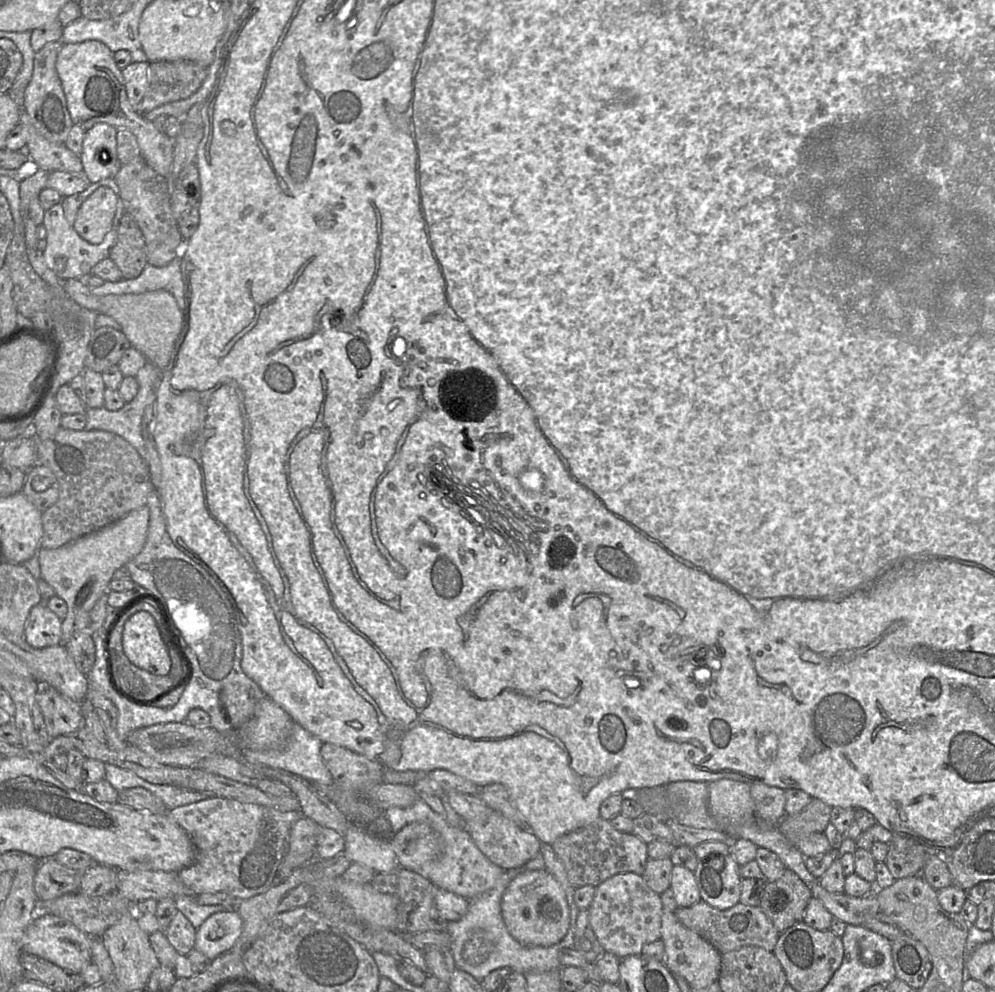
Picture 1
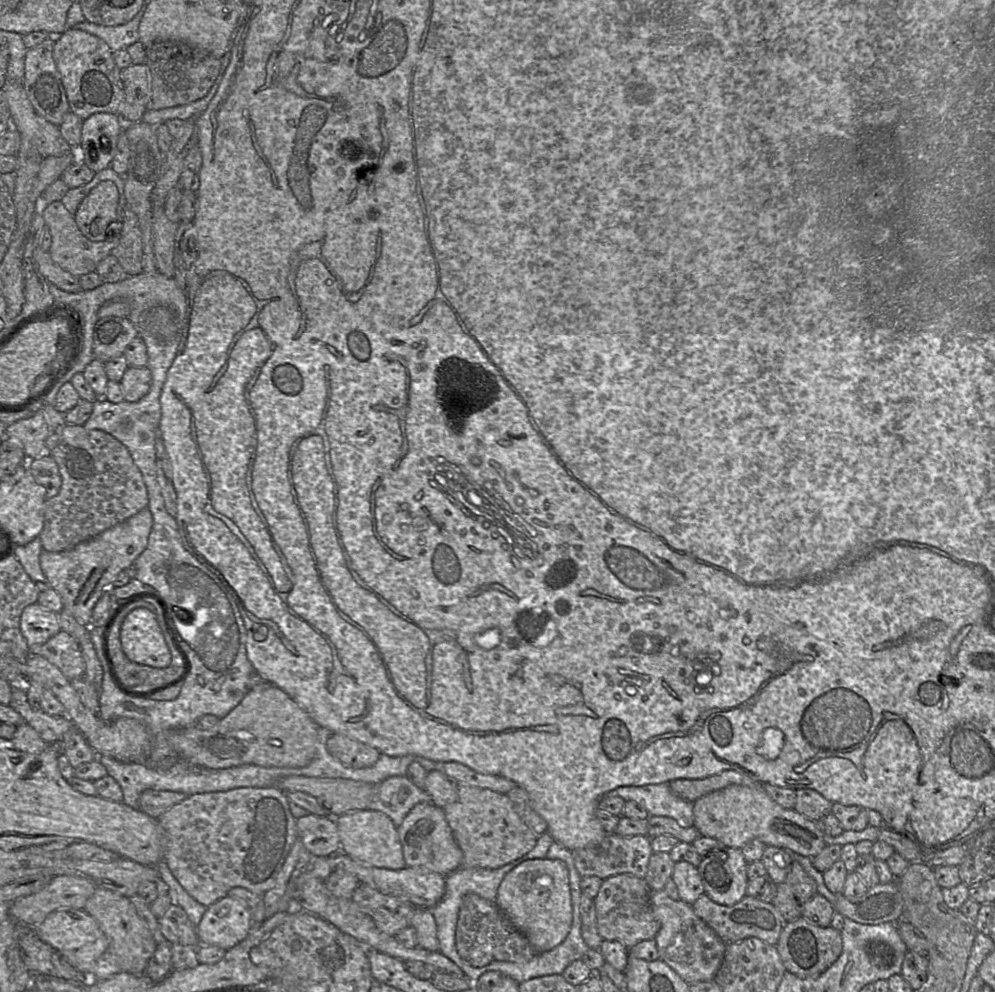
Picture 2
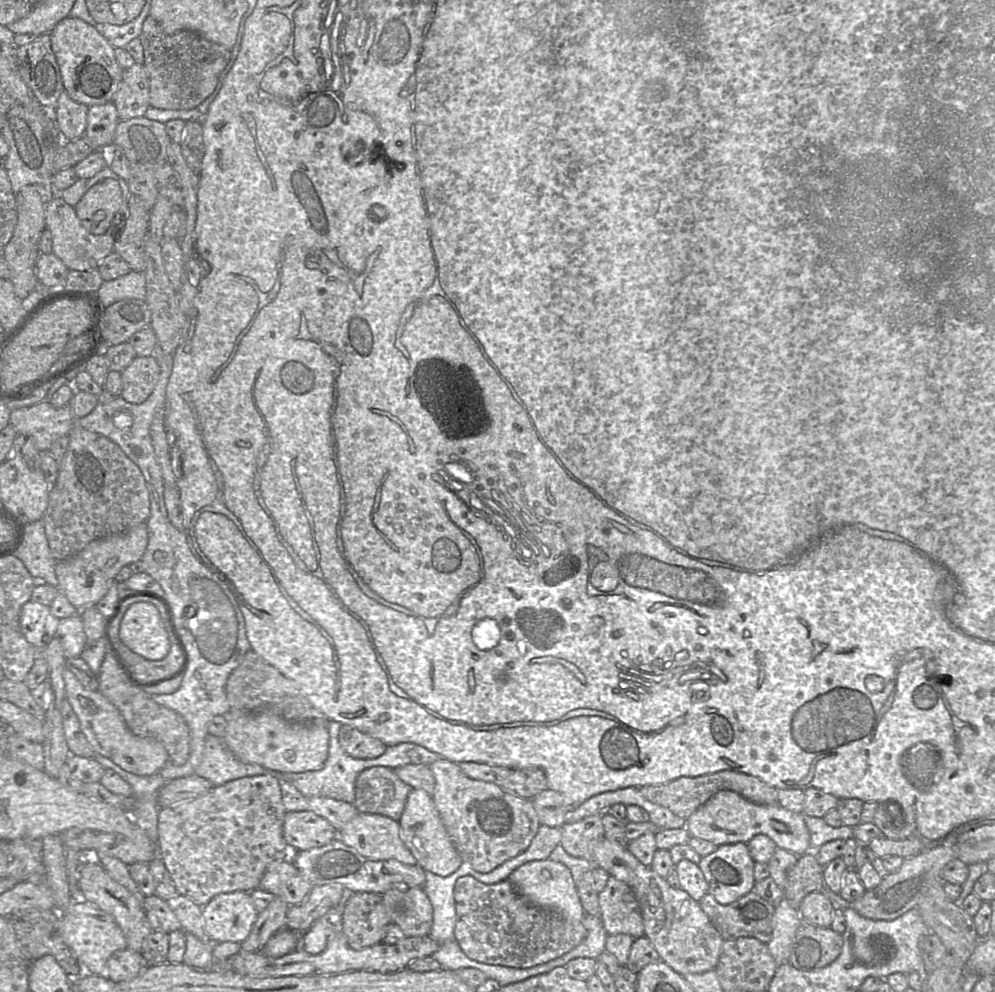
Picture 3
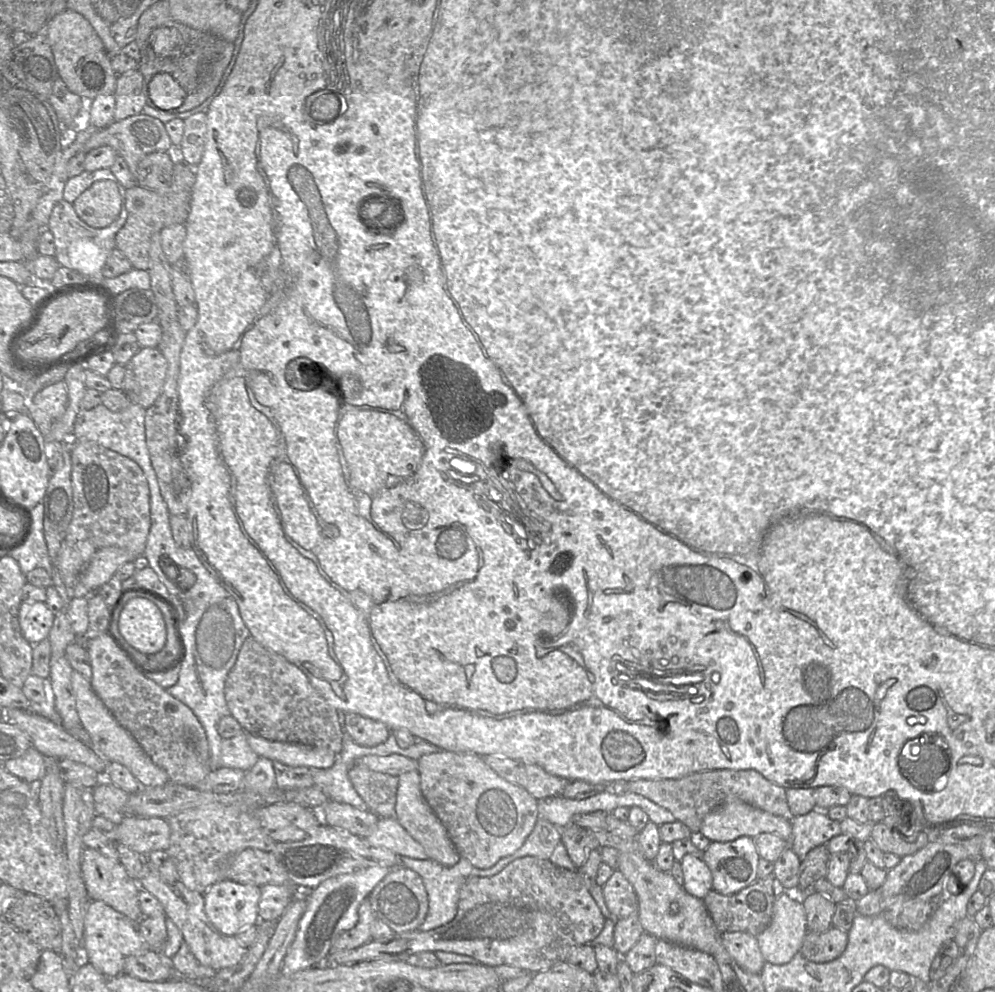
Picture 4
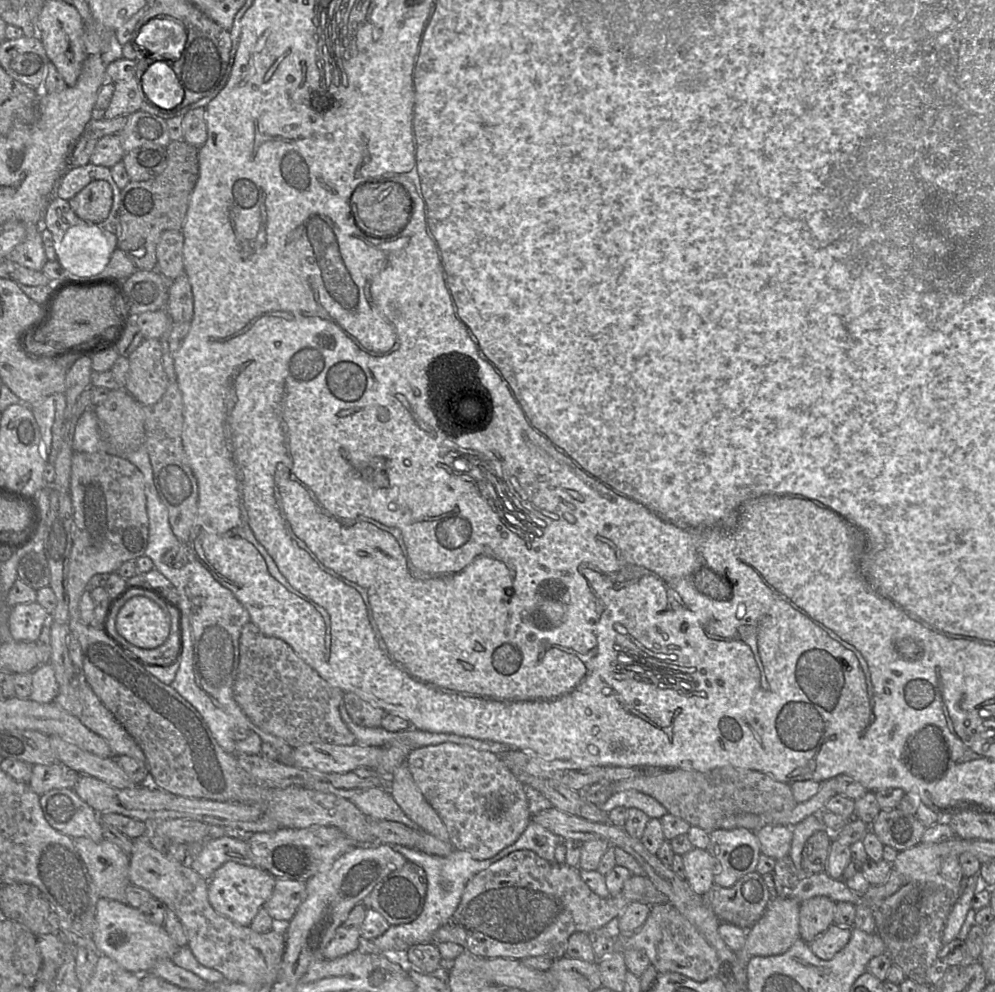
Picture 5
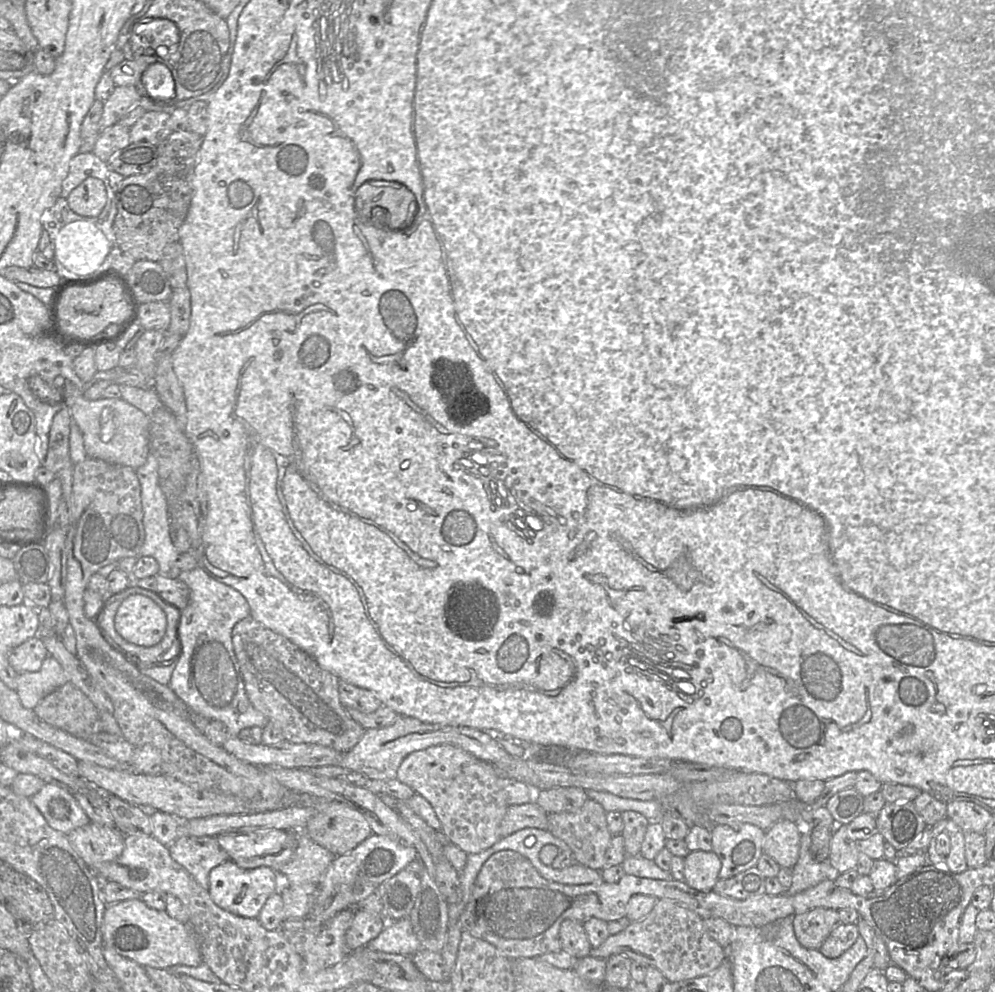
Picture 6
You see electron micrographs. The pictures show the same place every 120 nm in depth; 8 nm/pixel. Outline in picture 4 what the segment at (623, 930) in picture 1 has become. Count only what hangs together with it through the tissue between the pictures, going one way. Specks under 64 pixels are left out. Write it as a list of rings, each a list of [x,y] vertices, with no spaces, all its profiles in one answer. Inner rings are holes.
[[[614,870],[602,887],[606,906],[614,920],[638,914],[638,901],[633,886],[619,870]]]

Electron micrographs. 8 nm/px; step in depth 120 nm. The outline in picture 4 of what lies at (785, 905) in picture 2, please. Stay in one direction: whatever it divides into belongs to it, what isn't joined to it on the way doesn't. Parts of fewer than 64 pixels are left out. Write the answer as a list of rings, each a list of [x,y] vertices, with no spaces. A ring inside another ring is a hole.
[[[825,844],[811,849],[801,861],[799,869],[799,888],[806,893],[811,891],[813,884],[825,878],[831,853]]]

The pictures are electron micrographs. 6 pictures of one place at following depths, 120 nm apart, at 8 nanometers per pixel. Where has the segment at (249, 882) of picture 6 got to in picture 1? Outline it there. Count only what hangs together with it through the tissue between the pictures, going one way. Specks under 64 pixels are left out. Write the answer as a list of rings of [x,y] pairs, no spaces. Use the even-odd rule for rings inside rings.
[[[237,909],[216,912],[196,929],[194,949],[212,961],[234,946],[242,927],[243,920]]]

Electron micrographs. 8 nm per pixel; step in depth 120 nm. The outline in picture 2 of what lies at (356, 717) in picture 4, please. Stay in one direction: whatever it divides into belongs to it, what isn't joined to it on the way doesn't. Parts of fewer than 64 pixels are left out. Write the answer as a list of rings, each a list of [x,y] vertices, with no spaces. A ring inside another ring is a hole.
[[[339,733],[328,738],[326,747],[342,764],[356,769],[374,765],[380,756],[377,749]]]

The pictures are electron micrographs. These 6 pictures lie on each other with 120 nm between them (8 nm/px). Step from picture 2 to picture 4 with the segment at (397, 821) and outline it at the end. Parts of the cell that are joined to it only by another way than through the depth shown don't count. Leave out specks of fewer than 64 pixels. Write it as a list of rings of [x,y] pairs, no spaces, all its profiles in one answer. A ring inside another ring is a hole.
[[[355,764],[348,774],[368,811],[380,818],[395,817],[397,776],[370,770],[362,764]]]

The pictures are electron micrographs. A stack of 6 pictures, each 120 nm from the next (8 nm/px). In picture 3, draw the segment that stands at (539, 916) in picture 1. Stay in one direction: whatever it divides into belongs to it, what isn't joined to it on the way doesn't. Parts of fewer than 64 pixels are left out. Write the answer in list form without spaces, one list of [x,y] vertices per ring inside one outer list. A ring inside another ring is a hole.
[[[550,859],[530,861],[514,870],[509,875],[508,880],[517,893],[531,905],[554,913],[569,923],[577,924],[581,922],[585,911],[571,871],[564,864]]]

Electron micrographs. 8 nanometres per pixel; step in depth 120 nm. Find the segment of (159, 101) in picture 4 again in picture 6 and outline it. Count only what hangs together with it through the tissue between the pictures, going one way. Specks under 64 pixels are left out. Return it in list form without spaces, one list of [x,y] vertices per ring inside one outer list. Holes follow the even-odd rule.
[[[162,63],[150,64],[141,76],[144,94],[155,101],[175,98],[175,81],[170,69]]]

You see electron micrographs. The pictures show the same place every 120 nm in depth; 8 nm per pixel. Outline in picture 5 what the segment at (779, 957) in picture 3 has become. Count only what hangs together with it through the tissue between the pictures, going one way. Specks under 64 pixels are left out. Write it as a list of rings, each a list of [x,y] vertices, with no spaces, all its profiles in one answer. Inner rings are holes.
[[[788,896],[771,898],[763,916],[749,930],[746,930],[744,946],[734,952],[737,958],[747,965],[754,956],[775,956],[785,953],[800,938],[799,932],[800,903]]]

